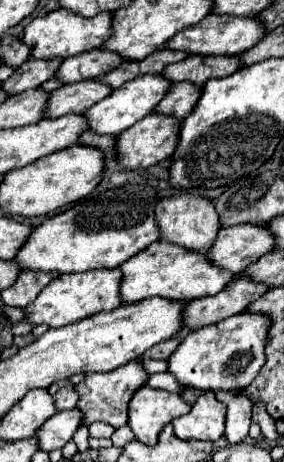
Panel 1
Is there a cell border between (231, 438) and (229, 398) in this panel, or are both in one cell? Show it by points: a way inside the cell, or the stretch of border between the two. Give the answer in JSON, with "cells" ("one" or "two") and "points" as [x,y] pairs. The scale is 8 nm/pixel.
{"cells":"one","points":[[232,418]]}

